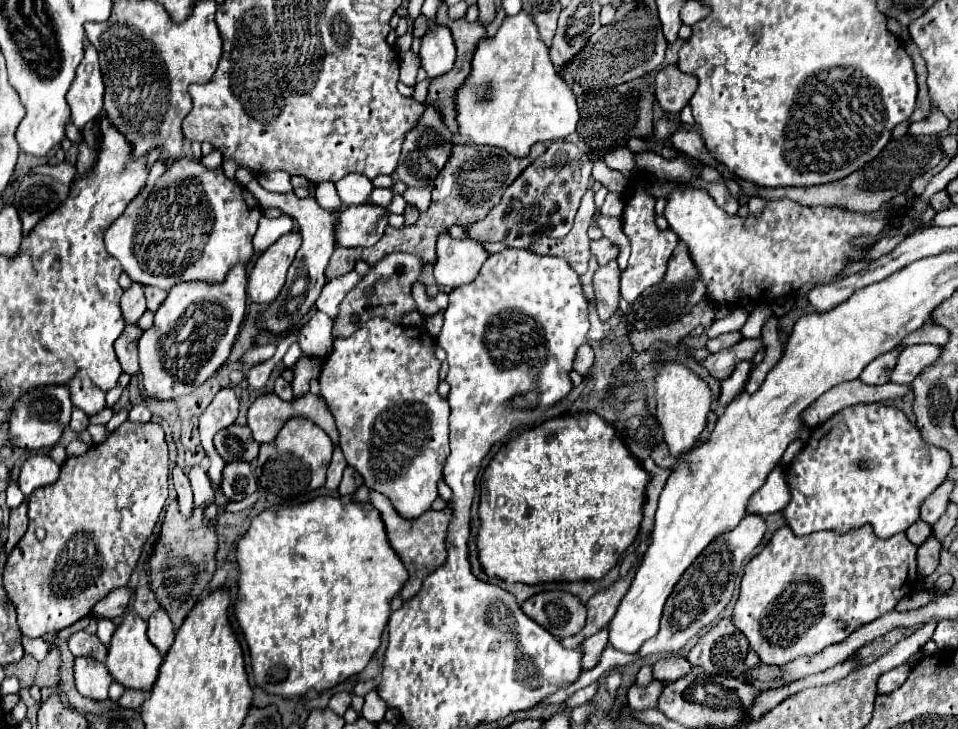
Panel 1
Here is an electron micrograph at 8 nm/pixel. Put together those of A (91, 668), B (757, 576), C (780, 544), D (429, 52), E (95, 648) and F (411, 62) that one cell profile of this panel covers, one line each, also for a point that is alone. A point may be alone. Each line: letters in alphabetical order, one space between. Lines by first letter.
A
B C
D
E
F

